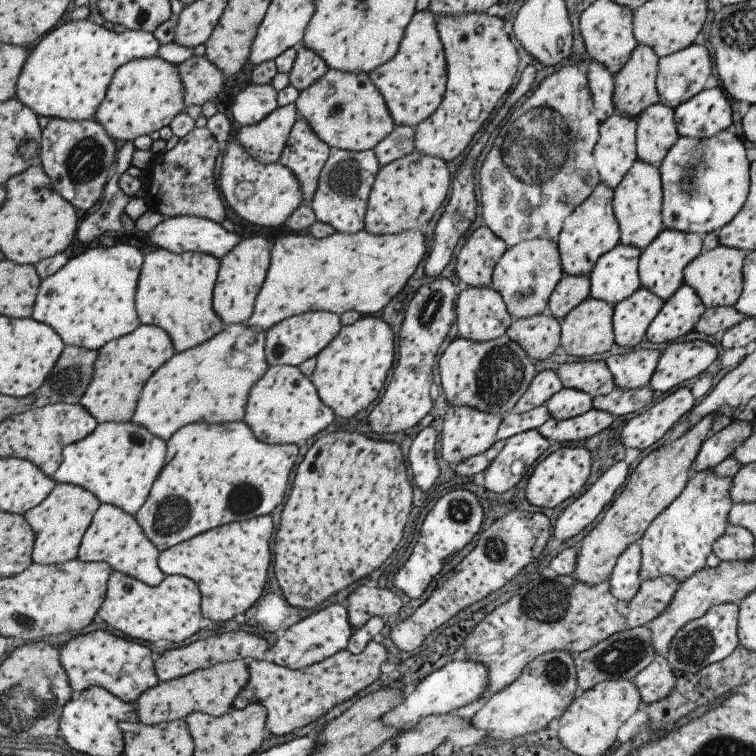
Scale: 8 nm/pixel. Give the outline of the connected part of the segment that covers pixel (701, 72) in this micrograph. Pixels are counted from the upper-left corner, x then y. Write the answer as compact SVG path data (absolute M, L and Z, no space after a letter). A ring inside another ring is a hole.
M692 43L684 50L660 57L656 88L659 103L675 109L698 94L712 74L712 58L704 45Z

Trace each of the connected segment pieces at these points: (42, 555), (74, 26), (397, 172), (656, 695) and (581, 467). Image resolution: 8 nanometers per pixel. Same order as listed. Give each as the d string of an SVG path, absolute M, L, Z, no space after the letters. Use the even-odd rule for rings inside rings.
M56 483L52 492L38 506L23 515L35 532L33 562L41 565L60 564L77 558L81 540L101 502L83 487Z
M89 18L79 21L71 20L58 28L53 28L30 52L30 56L27 57L20 71L15 96L22 104L31 108L38 117L67 121L94 119L116 70L134 59L156 57L160 47L154 33L148 31L131 31L129 29L122 34L117 34L93 23Z
M414 150L412 153L380 167L372 185L365 212L365 228L370 234L389 235L407 230L424 230L434 212L440 208L450 188L446 161Z
M658 656L632 680L638 687L641 700L653 703L667 697L676 682L676 675L666 656Z
M564 446L556 450L534 468L525 487L528 502L532 502L538 508L554 508L564 500L580 494L590 478L591 466L591 452L585 446Z

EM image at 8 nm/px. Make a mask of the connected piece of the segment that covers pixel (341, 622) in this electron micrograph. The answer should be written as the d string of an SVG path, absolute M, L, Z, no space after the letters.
M343 603L331 604L304 617L299 623L289 626L271 648L272 654L274 654L272 660L277 665L292 670L316 664L346 649L353 631L348 620L346 605Z

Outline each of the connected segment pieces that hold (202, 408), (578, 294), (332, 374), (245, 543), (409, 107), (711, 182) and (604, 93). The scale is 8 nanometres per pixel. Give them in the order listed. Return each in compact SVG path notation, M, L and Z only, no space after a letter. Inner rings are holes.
M246 323L228 324L216 336L191 349L174 353L154 374L141 390L131 422L147 428L154 436L167 441L172 434L190 423L224 424L243 421L248 393L264 376L270 366L265 353L265 332Z
M564 275L552 291L548 313L558 320L563 319L573 308L591 296L589 277L586 275Z
M361 316L355 323L344 325L315 359L317 363L310 379L319 397L336 416L348 420L366 410L384 388L394 364L394 335L390 325L380 316Z
M271 515L236 521L193 536L166 550L157 560L165 575L184 575L198 585L201 613L212 622L233 622L234 616L246 612L264 592L270 568L270 538L274 532Z
M430 9L416 11L406 27L396 56L369 72L371 81L384 97L396 125L417 127L434 114L447 87L447 64L437 29L437 16Z
M727 130L702 140L692 137L679 137L658 167L661 172L663 192L662 216L664 229L698 233L701 236L714 231L718 232L742 210L749 195L751 162L746 157L746 148L740 138ZM682 179L690 179L693 182L693 188L689 191L682 191L679 186Z
M592 61L587 72L589 91L592 95L592 113L602 123L615 113L613 90L615 75L603 64Z

